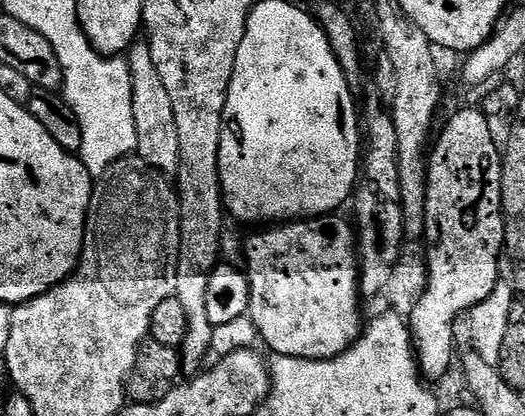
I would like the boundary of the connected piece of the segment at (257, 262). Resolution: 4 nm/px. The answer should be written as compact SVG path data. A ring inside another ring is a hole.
M317 216L312 220L316 223L316 226L306 226L302 220L292 220L287 224L276 224L271 228L261 229L264 231L262 231L261 234L254 235L248 242L248 270L246 269L246 277L248 279L248 296L251 297L256 294L256 302L248 302L248 311L246 314L249 317L256 314L256 320L253 324L255 325L257 322L260 322L260 327L256 329L256 333L259 334L261 330L264 330L263 334L268 334L268 338L263 341L263 345L267 347L268 350L271 350L271 348L276 346L276 349L271 352L273 355L276 355L280 350L284 350L284 353L281 356L290 356L291 358L334 358L339 351L348 349L350 340L355 339L362 330L362 326L352 326L352 318L348 318L348 310L340 310L340 306L352 306L352 290L348 290L348 282L344 282L344 274L340 274L340 282L336 282L336 266L352 266L353 258L348 258L348 234L353 230L344 230L344 226L336 226L336 216ZM304 278L308 278L308 294L304 294Z

